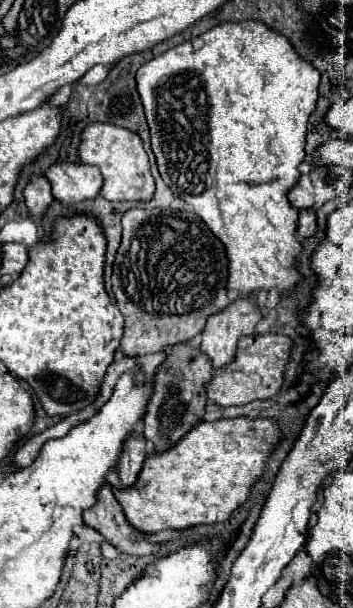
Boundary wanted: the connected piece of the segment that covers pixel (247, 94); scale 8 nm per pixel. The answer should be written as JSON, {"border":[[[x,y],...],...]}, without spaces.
{"border":[[[226,22],[210,28],[208,32],[200,34],[198,38],[186,40],[176,48],[170,48],[162,56],[150,60],[148,64],[140,66],[136,72],[136,86],[138,94],[146,112],[146,120],[150,126],[150,138],[152,138],[152,152],[158,160],[158,170],[162,180],[170,186],[170,190],[176,196],[182,196],[184,202],[188,202],[194,212],[208,224],[208,228],[222,240],[226,246],[226,254],[230,260],[230,276],[228,276],[228,290],[238,290],[238,296],[250,296],[258,290],[270,290],[278,288],[280,292],[288,294],[290,288],[300,280],[298,270],[294,268],[296,256],[302,250],[300,242],[296,240],[296,224],[298,224],[298,210],[290,206],[286,194],[290,186],[298,180],[298,164],[304,160],[304,144],[306,144],[306,122],[308,116],[316,108],[316,98],[318,98],[318,84],[320,84],[320,74],[310,66],[306,60],[302,60],[294,46],[290,46],[288,38],[282,38],[282,34],[272,32],[264,22]]]}

